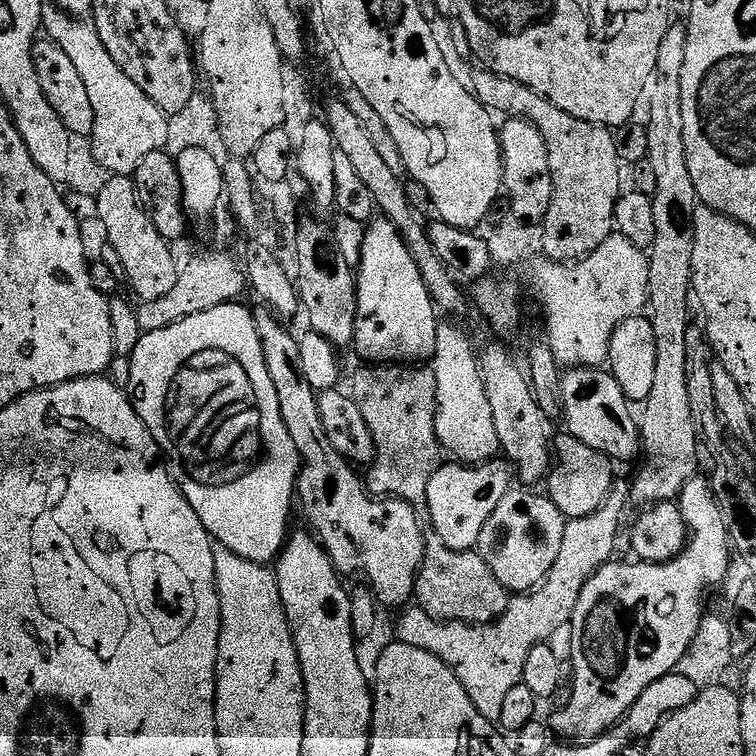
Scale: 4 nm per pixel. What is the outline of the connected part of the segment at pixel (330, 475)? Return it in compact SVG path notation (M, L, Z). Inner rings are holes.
M262 310L255 313L258 334L262 338L262 352L266 354L266 368L270 370L270 379L274 382L274 390L278 390L278 406L282 410L282 422L286 422L286 430L290 430L290 438L294 438L294 446L300 455L300 478L298 481L298 504L304 507L304 516L309 520L314 533L326 554L332 559L336 571L345 577L361 572L367 583L374 589L374 596L381 605L396 608L407 605L416 591L416 575L424 561L426 532L420 529L421 517L406 503L395 498L377 498L368 491L368 485L355 472L357 470L347 457L334 448L326 436L319 414L318 392L310 386L299 364L299 339L291 336L283 328L281 321L271 311Z

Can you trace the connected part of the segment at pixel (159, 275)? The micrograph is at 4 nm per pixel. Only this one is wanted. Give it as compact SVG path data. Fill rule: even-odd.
M109 175L102 190L94 197L96 212L100 215L100 224L108 235L107 247L118 254L118 262L122 262L123 279L132 287L132 292L140 296L141 301L157 300L162 294L168 294L176 281L178 263L172 257L173 245L154 230L154 222L150 222L147 210L140 205L136 196L136 182L131 175Z

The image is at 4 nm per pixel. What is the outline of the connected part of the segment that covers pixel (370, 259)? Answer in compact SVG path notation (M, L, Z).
M376 218L371 221L364 229L365 240L361 246L361 260L356 272L356 293L358 294L358 314L356 315L356 329L354 330L354 352L361 356L361 361L367 362L369 365L378 364L411 364L419 365L421 362L431 361L436 354L436 339L438 338L438 309L432 302L432 296L428 292L426 282L422 282L422 274L418 270L418 266L414 262L414 258L410 254L410 250L406 246L406 242L402 238L402 234L394 226L392 220Z

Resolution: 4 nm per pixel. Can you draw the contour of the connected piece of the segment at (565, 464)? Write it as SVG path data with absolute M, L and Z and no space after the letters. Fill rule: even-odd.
M561 434L554 440L554 463L546 477L546 494L568 520L586 518L586 514L594 514L606 502L614 483L612 468L613 461L603 452L586 446L586 442L578 442L578 438Z

